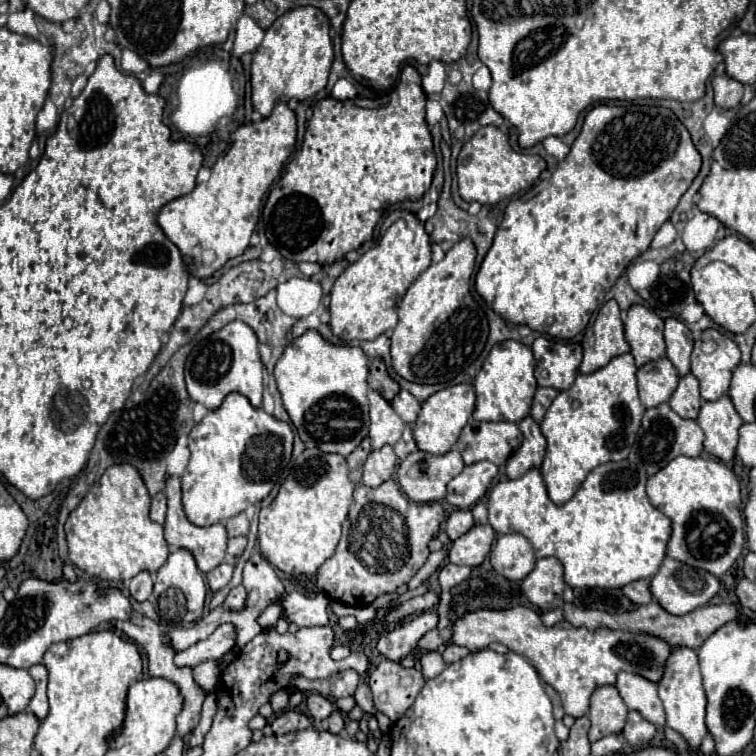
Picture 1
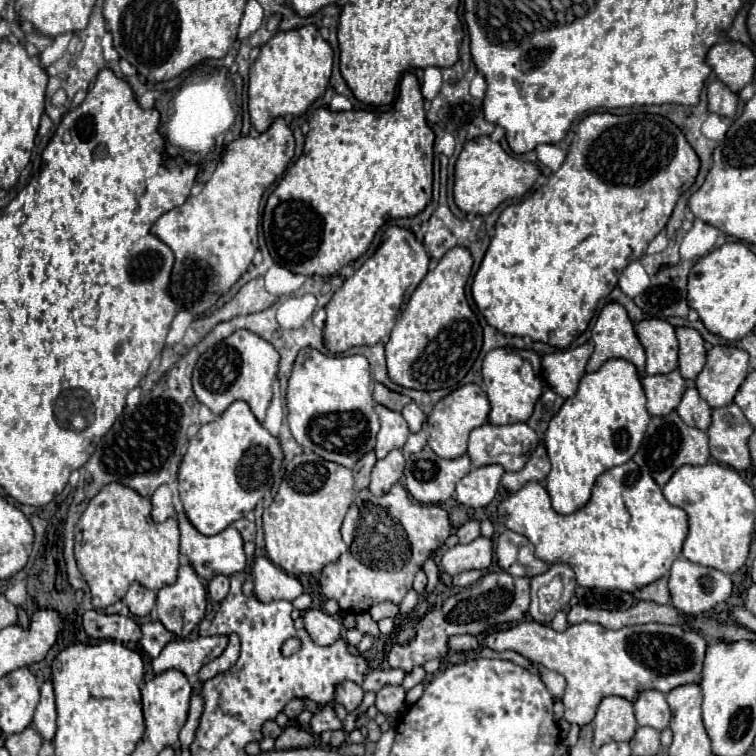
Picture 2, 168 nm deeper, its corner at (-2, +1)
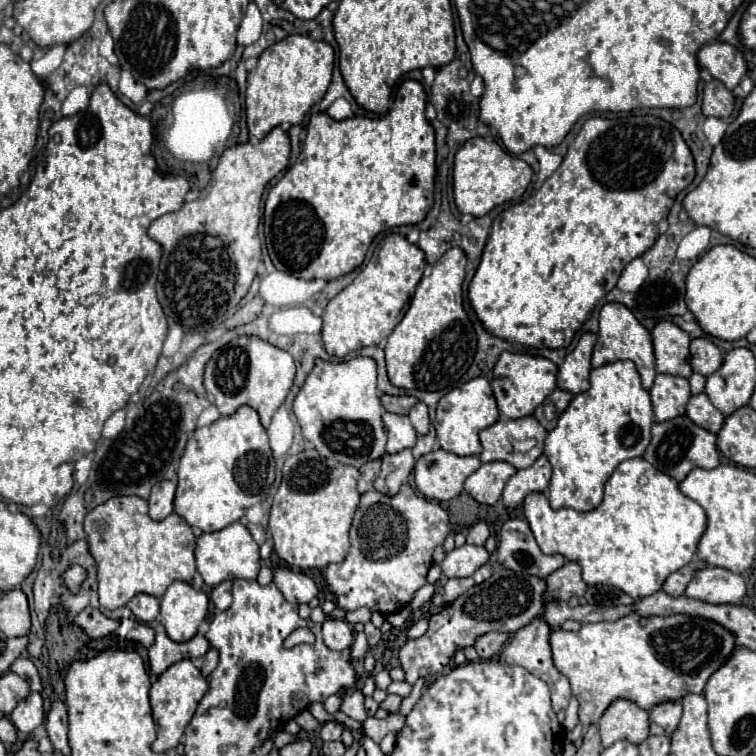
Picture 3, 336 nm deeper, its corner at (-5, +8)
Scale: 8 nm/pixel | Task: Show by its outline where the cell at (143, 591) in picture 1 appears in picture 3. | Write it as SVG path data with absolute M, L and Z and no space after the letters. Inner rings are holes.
M137 593L127 605L133 611L133 615L145 623L153 621L159 613L159 599L153 595L147 595L147 593Z

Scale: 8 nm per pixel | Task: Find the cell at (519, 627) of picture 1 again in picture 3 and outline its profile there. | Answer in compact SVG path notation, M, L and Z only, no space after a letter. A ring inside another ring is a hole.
M627 615L617 621L599 621L585 623L579 631L563 631L553 629L549 635L549 645L553 651L555 667L567 675L571 681L573 697L579 701L579 721L583 727L589 727L599 721L603 711L609 707L613 699L629 699L637 703L641 709L651 709L661 701L681 699L683 693L703 693L703 687L709 675L723 665L735 647L735 637L721 625L689 615L669 615L669 617L649 617L643 621L641 617Z

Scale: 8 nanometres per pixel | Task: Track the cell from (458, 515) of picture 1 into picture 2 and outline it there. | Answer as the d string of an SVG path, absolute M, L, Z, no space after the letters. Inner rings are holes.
M470 520L466 522L464 526L460 526L458 530L458 538L460 538L460 544L470 544L472 540L476 540L480 536L480 524L476 520Z

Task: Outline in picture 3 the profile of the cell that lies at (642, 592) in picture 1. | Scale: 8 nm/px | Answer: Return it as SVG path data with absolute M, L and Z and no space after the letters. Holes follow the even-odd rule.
M693 561L693 563L689 563L689 565L681 567L679 571L671 573L671 575L665 579L665 583L663 583L663 591L665 591L667 595L671 595L671 597L683 595L687 583L691 581L691 573L695 573L695 569L697 569L697 567L703 567L703 565L707 565L707 563L703 563L703 561Z

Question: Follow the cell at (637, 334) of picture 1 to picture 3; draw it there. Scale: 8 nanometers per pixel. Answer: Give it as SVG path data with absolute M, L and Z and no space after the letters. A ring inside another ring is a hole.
M661 321L651 331L657 373L691 377L689 365L689 341L691 337L671 321Z

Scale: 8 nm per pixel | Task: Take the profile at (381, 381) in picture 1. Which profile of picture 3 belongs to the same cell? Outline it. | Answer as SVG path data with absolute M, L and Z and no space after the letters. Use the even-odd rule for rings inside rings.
M381 395L381 403L387 411L391 413L401 413L401 415L407 415L411 405L417 403L417 397L411 397L411 395Z

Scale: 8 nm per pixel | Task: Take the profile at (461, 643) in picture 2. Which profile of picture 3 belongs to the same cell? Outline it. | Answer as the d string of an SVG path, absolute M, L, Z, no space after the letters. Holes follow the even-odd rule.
M489 631L481 637L477 637L475 641L475 651L479 653L481 659L491 659L493 655L499 653L499 649L503 647L503 643L509 639L509 633L497 633L497 631Z

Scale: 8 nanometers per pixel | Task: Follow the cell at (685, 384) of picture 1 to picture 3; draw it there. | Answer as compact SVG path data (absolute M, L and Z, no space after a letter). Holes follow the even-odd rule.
M705 393L691 395L691 399L687 403L687 417L695 425L699 425L711 433L717 433L723 427L723 419L725 419L725 415L717 407L711 405L711 401Z

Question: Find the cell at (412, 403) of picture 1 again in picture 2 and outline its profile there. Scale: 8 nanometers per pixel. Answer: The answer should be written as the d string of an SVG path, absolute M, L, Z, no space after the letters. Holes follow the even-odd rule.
M410 402L410 404L402 410L402 416L404 416L404 420L408 422L410 432L418 432L418 430L422 428L422 424L424 424L424 412L422 412L414 402Z

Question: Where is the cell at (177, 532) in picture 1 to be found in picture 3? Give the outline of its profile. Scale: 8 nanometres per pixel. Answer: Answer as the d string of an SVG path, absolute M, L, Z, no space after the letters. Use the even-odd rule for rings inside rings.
M233 523L213 535L201 533L195 539L195 565L203 581L211 587L227 579L255 579L259 573L259 545L243 523Z

